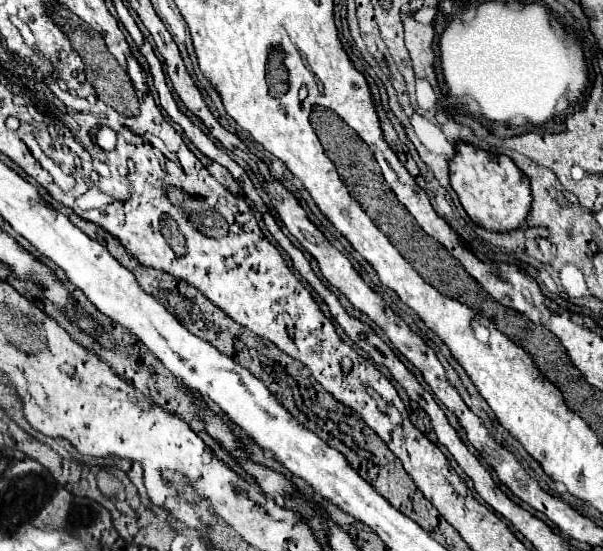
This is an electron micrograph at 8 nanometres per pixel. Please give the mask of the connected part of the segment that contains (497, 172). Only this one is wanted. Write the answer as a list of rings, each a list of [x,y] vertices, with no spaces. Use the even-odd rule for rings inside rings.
[[[459,144],[455,158],[449,162],[451,186],[459,196],[469,218],[489,232],[513,232],[527,224],[533,196],[529,178],[505,154],[489,154],[469,144]]]

